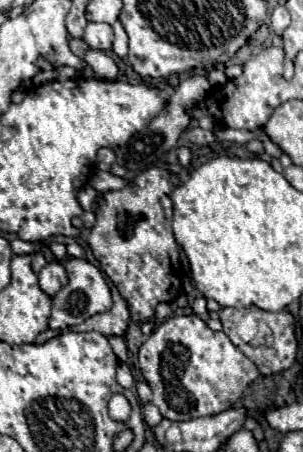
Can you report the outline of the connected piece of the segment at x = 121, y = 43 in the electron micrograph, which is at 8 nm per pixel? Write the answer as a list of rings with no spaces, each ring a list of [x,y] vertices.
[[[119,20],[113,24],[113,32],[115,32],[113,50],[115,50],[117,56],[121,56],[123,60],[127,60],[127,34],[125,34],[125,30],[123,30],[123,26],[121,26]]]

